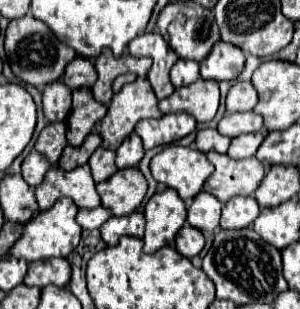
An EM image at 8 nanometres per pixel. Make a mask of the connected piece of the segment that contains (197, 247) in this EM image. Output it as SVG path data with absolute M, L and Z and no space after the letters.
M184 225L178 235L176 235L176 249L180 255L192 259L194 255L198 255L204 247L204 235L200 229Z

